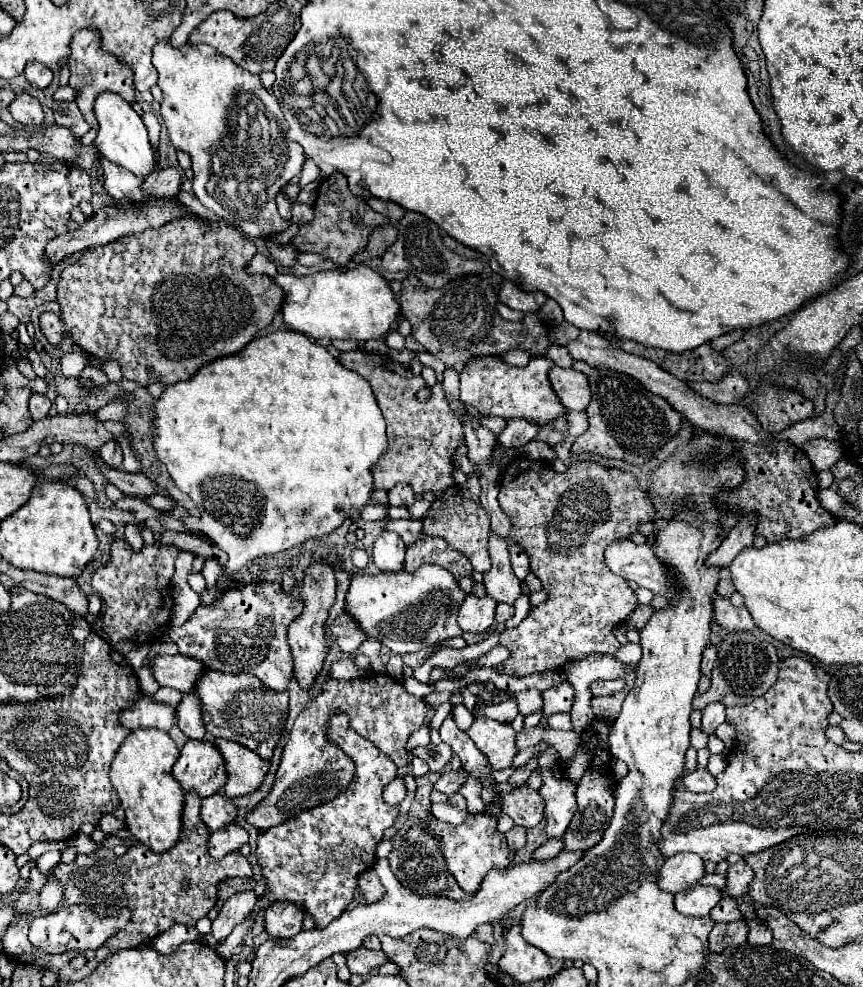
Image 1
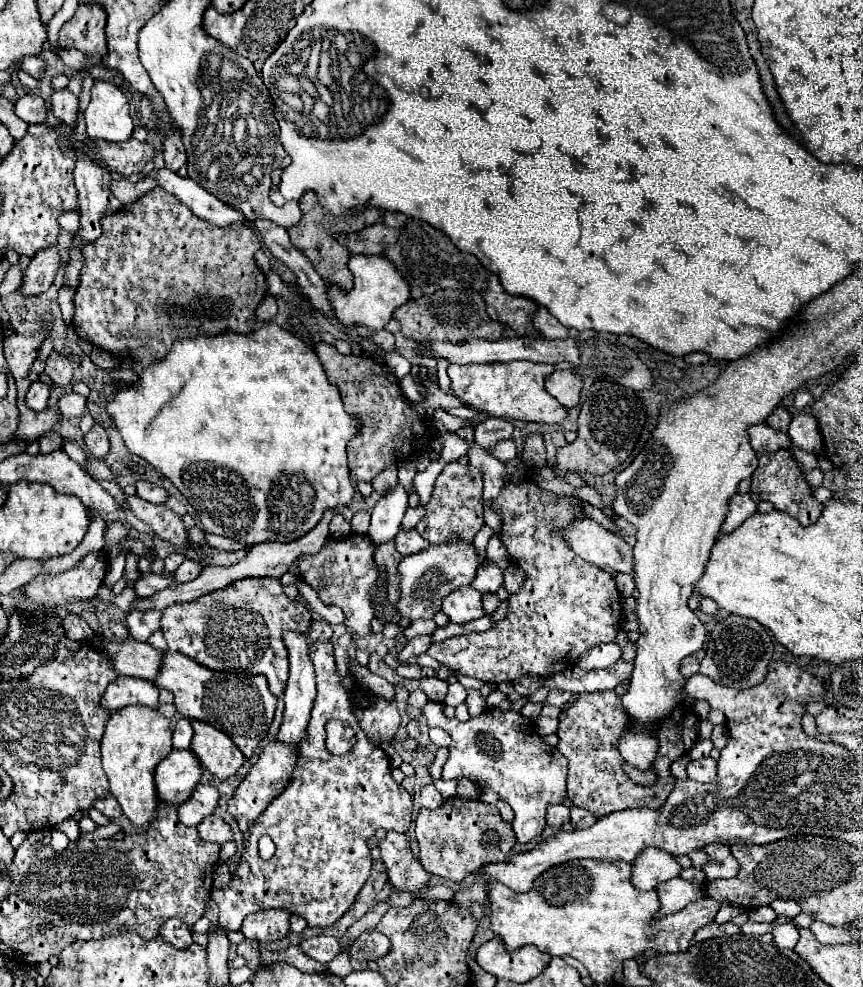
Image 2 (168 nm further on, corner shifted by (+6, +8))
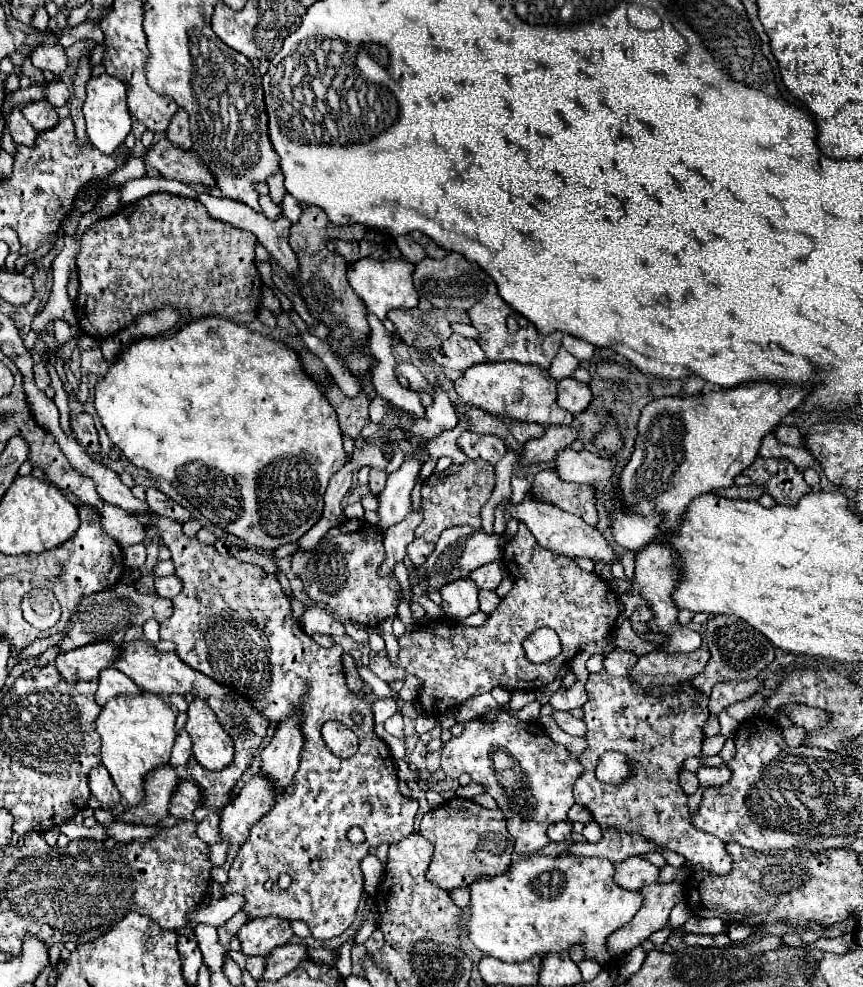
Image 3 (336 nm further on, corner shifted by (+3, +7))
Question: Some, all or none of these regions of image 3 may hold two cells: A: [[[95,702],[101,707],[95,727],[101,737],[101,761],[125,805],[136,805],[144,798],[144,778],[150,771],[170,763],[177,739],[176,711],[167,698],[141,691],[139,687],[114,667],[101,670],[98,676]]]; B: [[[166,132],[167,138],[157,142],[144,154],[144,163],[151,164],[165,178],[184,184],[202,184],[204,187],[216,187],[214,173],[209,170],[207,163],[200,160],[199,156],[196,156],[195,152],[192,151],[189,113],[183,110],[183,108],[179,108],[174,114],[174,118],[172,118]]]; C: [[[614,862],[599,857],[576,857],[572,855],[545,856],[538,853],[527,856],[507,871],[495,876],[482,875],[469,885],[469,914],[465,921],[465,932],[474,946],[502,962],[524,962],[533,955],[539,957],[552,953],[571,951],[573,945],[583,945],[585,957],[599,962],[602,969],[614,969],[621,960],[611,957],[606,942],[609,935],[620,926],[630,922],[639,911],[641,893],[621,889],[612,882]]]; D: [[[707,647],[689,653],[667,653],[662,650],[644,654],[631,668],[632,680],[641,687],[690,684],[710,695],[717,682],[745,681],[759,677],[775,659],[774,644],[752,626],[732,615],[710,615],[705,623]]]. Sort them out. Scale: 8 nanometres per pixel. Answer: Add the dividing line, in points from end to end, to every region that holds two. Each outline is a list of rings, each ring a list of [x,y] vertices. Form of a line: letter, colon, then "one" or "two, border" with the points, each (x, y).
A: two, border (141, 693), (115, 694), (102, 707)
B: two, border (166, 138), (181, 147), (191, 149)
C: one
D: two, border (707, 646), (709, 659), (704, 668), (689, 681)

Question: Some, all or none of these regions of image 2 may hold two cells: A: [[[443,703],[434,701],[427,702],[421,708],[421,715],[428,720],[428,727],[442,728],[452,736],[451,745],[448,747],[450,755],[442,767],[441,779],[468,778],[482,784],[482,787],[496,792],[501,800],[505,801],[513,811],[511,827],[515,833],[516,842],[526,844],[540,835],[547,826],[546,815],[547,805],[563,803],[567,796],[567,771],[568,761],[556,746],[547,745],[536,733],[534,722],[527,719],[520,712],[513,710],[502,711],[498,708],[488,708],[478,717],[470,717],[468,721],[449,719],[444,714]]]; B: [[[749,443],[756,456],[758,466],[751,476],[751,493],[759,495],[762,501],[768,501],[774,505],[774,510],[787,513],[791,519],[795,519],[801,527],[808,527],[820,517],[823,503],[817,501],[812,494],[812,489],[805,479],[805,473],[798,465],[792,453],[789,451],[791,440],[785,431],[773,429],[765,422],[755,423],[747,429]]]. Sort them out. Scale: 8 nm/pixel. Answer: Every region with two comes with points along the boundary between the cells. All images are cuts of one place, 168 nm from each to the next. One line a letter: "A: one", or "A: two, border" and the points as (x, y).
A: one
B: two, border (787, 449), (780, 447), (774, 452), (757, 452)

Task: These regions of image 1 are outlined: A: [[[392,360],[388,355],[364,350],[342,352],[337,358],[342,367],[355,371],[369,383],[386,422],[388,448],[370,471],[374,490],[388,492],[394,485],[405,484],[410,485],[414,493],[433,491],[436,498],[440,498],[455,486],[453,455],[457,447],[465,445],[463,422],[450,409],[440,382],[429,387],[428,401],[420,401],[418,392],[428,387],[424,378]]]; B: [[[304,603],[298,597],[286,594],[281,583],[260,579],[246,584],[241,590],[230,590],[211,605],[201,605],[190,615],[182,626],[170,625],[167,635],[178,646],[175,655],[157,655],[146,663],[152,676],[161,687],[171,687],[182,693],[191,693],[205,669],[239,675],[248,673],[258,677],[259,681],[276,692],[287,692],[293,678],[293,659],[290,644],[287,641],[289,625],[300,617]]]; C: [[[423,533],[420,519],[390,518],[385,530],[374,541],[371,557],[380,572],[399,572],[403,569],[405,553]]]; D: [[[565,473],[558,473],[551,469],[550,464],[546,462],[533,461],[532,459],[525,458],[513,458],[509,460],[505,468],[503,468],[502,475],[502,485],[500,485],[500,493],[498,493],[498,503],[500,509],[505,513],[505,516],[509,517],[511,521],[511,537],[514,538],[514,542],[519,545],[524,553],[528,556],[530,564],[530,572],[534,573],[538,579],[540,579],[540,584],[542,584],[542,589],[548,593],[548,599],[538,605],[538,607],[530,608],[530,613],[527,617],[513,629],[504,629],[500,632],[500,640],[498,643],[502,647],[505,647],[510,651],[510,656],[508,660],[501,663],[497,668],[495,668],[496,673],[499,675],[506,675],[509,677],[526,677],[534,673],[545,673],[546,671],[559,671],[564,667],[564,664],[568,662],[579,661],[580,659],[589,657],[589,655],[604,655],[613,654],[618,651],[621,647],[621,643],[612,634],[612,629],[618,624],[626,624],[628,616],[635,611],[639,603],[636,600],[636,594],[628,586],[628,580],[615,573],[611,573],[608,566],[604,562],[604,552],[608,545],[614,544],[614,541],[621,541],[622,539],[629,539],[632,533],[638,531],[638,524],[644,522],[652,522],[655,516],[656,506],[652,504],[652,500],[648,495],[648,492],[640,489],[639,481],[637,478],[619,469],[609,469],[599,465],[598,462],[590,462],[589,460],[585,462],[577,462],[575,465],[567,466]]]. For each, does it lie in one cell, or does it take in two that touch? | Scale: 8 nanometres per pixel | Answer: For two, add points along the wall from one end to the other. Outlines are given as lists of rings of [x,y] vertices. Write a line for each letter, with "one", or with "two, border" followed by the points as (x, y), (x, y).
A: one
B: two, border (178, 653), (199, 660), (207, 668)
C: two, border (385, 530), (389, 529), (394, 532), (406, 548)
D: one

